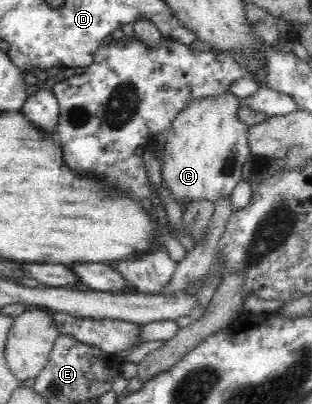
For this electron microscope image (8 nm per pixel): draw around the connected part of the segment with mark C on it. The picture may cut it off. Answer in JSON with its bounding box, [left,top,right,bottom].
[162,90,249,210]

